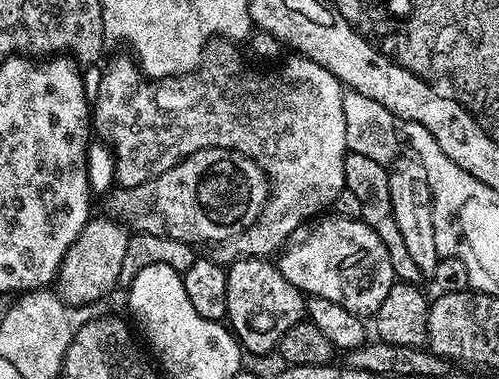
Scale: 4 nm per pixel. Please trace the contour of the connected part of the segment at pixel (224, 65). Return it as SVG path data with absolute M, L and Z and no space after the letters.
M216 36L211 39L208 46L204 50L203 61L199 68L198 80L184 86L184 88L171 88L171 99L163 97L163 89L165 88L163 78L148 78L143 73L142 67L139 66L138 61L130 53L119 54L107 66L107 71L101 74L98 79L97 87L99 91L93 94L93 130L97 135L100 143L106 144L111 156L115 160L115 182L118 185L127 186L126 188L134 188L145 184L150 178L161 176L161 172L169 172L169 168L175 170L175 166L183 166L183 162L187 162L187 166L191 166L191 170L195 170L195 166L199 166L199 154L203 150L223 150L223 154L230 154L232 151L239 151L243 155L248 156L255 171L260 173L262 180L263 192L261 190L240 192L235 197L235 202L239 202L239 214L243 214L243 210L247 210L247 228L245 228L237 237L226 238L220 242L214 243L213 250L215 250L214 257L227 258L226 260L234 259L236 256L265 256L269 253L268 246L259 244L259 234L271 234L275 230L275 206L291 206L294 202L301 200L317 200L319 207L327 208L334 207L335 200L342 197L342 193L346 190L344 184L344 176L342 174L344 158L349 152L349 139L345 136L345 114L343 112L343 104L340 101L327 104L327 96L329 94L329 85L333 86L335 77L328 69L321 67L311 58L307 58L300 54L292 54L287 57L280 70L279 80L268 84L268 90L263 90L259 84L243 84L243 62L238 50L235 48L236 43L230 39Z

